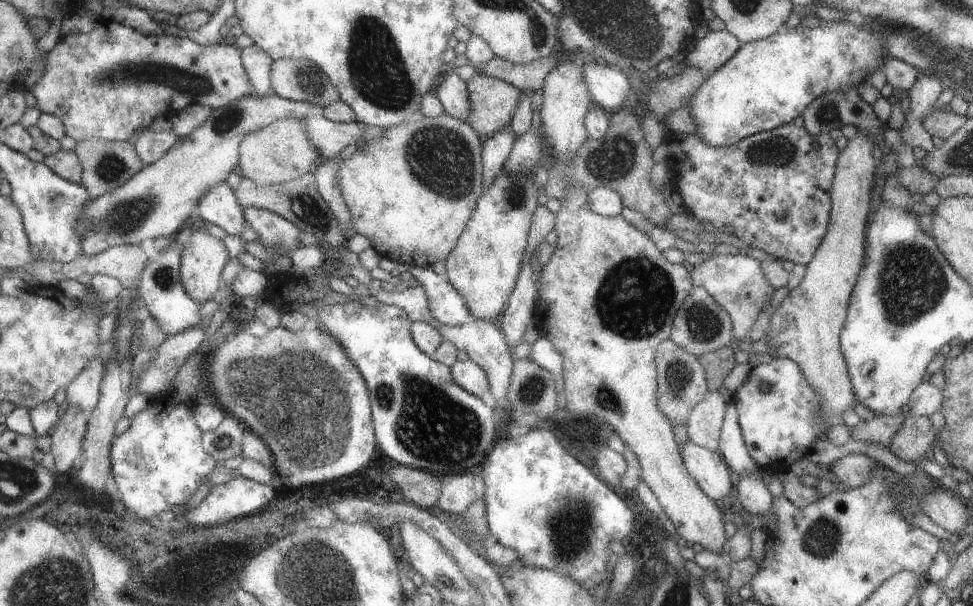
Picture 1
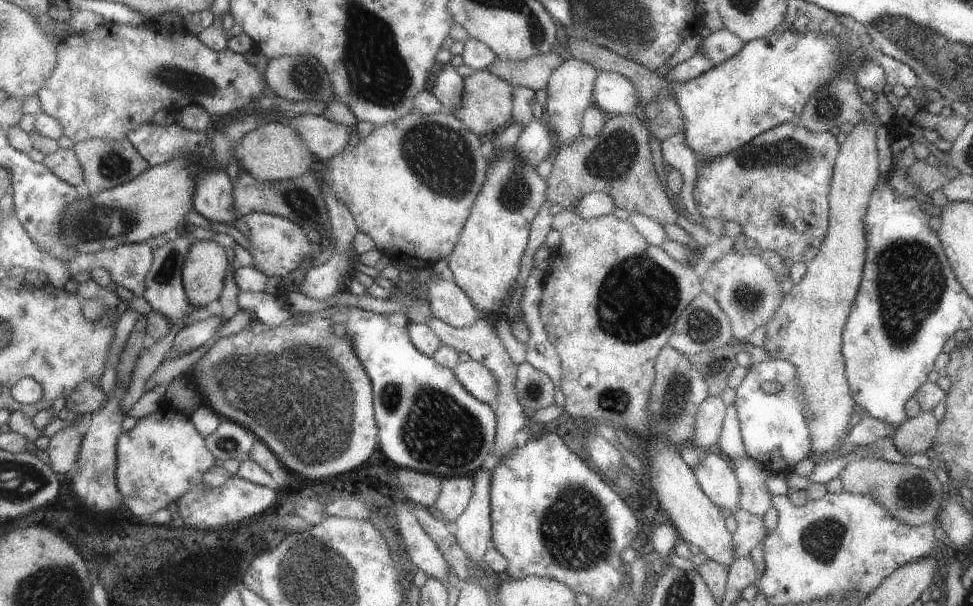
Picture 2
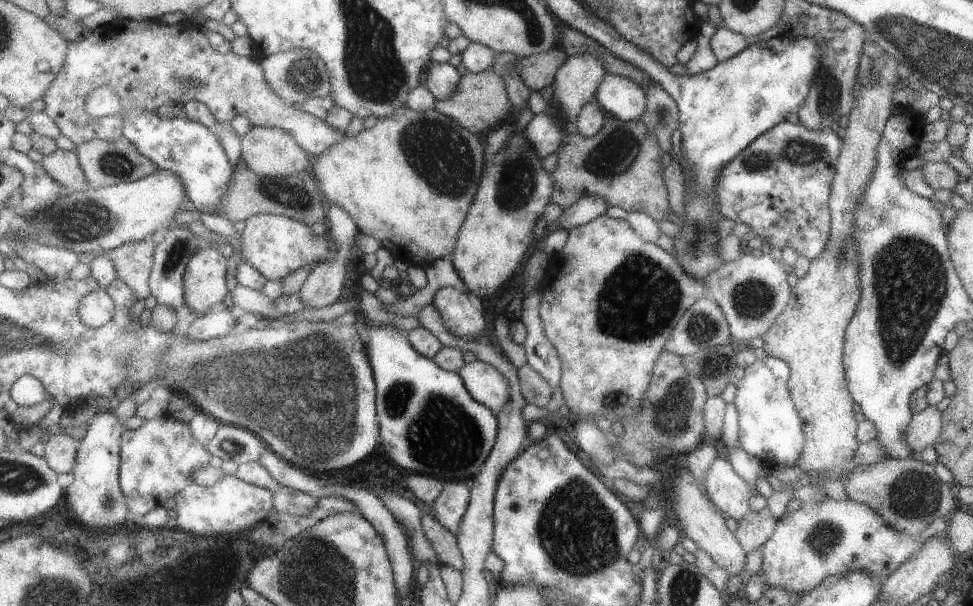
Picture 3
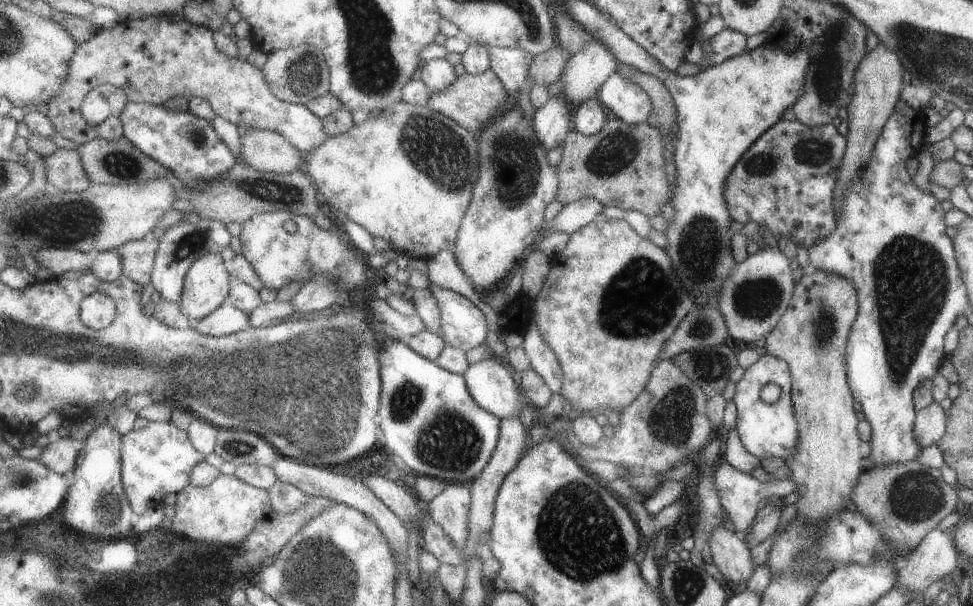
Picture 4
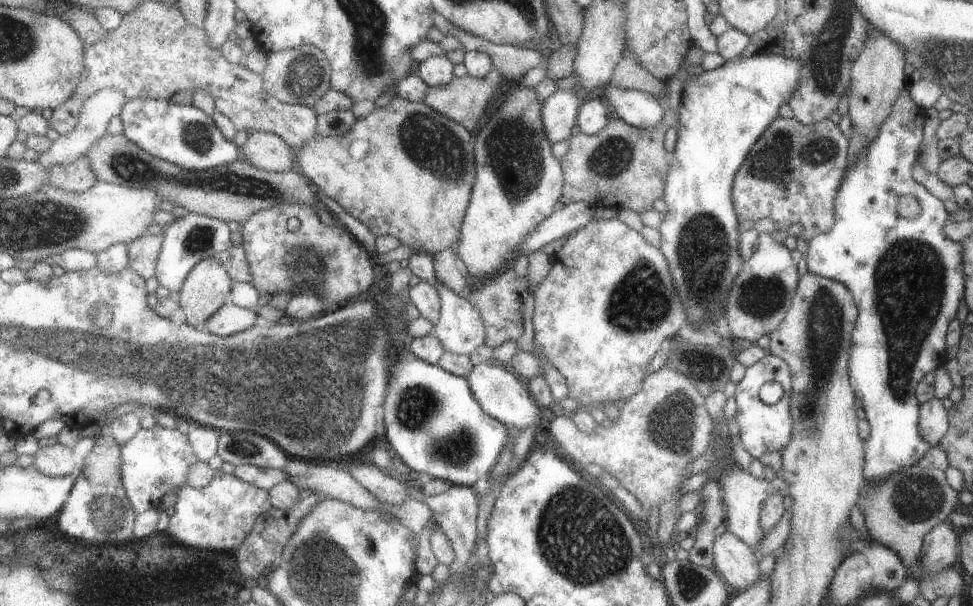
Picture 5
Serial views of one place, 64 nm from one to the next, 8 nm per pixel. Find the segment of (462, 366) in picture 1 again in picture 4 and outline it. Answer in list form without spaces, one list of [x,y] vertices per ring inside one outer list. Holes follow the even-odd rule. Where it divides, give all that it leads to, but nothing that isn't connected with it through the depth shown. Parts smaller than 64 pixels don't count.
[[[481,358],[469,365],[464,372],[471,396],[478,405],[498,419],[519,417],[521,408],[529,405],[523,398],[523,391],[517,386],[517,376],[501,360]]]

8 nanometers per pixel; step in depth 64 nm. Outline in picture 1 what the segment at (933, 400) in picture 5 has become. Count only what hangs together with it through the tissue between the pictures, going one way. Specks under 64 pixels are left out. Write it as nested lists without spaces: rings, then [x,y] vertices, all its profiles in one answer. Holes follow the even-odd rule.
[[[907,414],[887,446],[891,454],[899,460],[913,462],[917,458],[924,458],[927,451],[933,448],[935,438],[927,417]]]

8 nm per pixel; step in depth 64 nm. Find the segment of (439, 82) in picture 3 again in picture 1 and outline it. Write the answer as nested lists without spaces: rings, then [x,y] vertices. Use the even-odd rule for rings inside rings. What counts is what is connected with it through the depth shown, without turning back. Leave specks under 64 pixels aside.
[[[453,70],[449,71],[440,82],[436,95],[441,99],[447,114],[467,121],[472,109],[468,84],[460,78]]]

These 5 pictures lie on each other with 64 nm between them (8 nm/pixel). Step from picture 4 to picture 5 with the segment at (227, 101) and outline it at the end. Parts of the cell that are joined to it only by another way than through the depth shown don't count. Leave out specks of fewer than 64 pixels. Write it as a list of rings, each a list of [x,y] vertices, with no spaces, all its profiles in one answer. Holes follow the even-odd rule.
[[[149,1],[123,16],[121,24],[115,30],[110,31],[102,41],[94,42],[91,46],[86,45],[86,69],[82,70],[81,78],[78,76],[80,80],[78,88],[62,105],[52,110],[50,125],[60,135],[73,130],[73,122],[77,124],[77,120],[80,120],[81,106],[86,104],[89,97],[93,97],[99,90],[109,87],[123,91],[129,101],[138,99],[139,96],[144,99],[168,101],[179,90],[188,90],[191,93],[197,92],[197,90],[206,90],[211,94],[216,104],[216,110],[227,116],[236,129],[248,133],[265,131],[278,134],[295,149],[319,135],[318,114],[315,108],[277,100],[264,89],[262,75],[246,69],[241,63],[229,62],[222,54],[215,56],[216,51],[210,41],[210,34],[204,28],[191,26],[178,4],[170,7],[165,3]]]

